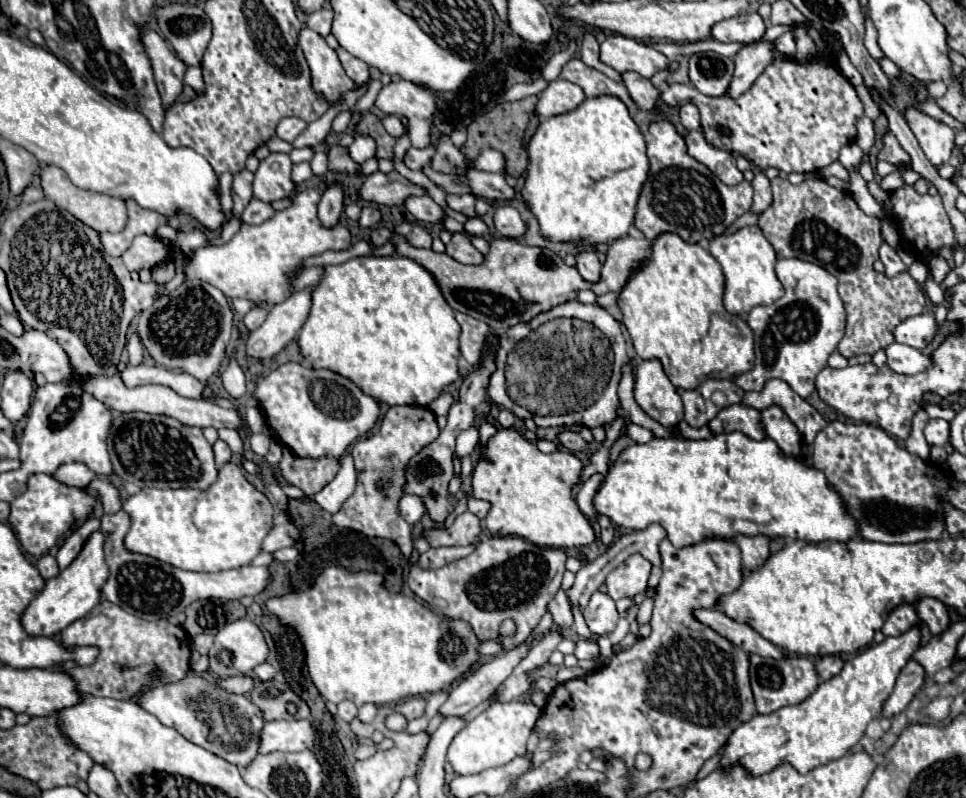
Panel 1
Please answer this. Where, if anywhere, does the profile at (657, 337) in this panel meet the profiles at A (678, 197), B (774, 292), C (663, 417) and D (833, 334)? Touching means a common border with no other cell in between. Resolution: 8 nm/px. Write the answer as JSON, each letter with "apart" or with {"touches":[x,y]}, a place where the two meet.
{"A":{"touches":[679,237]},"B":{"touches":[724,284]},"C":{"touches":[663,370]},"D":{"touches":[753,349]}}

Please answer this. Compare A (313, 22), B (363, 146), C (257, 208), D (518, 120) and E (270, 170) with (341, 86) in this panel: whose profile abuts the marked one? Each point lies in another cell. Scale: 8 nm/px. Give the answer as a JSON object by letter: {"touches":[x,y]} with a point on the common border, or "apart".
{"A":{"touches":[315,32]},"B":"apart","C":"apart","D":"apart","E":"apart"}

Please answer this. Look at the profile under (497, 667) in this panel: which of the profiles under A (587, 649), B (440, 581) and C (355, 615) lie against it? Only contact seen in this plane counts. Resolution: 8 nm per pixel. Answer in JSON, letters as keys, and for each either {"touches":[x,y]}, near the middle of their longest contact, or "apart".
{"A":"apart","B":{"touches":[529,636]},"C":{"touches":[463,676]}}

